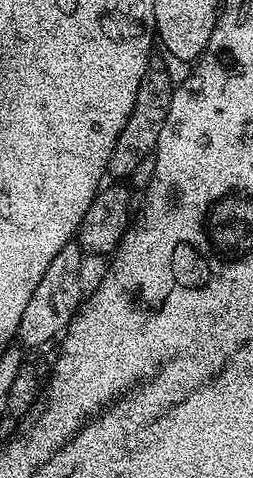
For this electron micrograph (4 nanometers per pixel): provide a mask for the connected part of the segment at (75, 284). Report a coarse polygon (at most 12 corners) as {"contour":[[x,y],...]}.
{"contour":[[83,247],[53,256],[17,338],[43,346],[66,331],[85,297]]}

